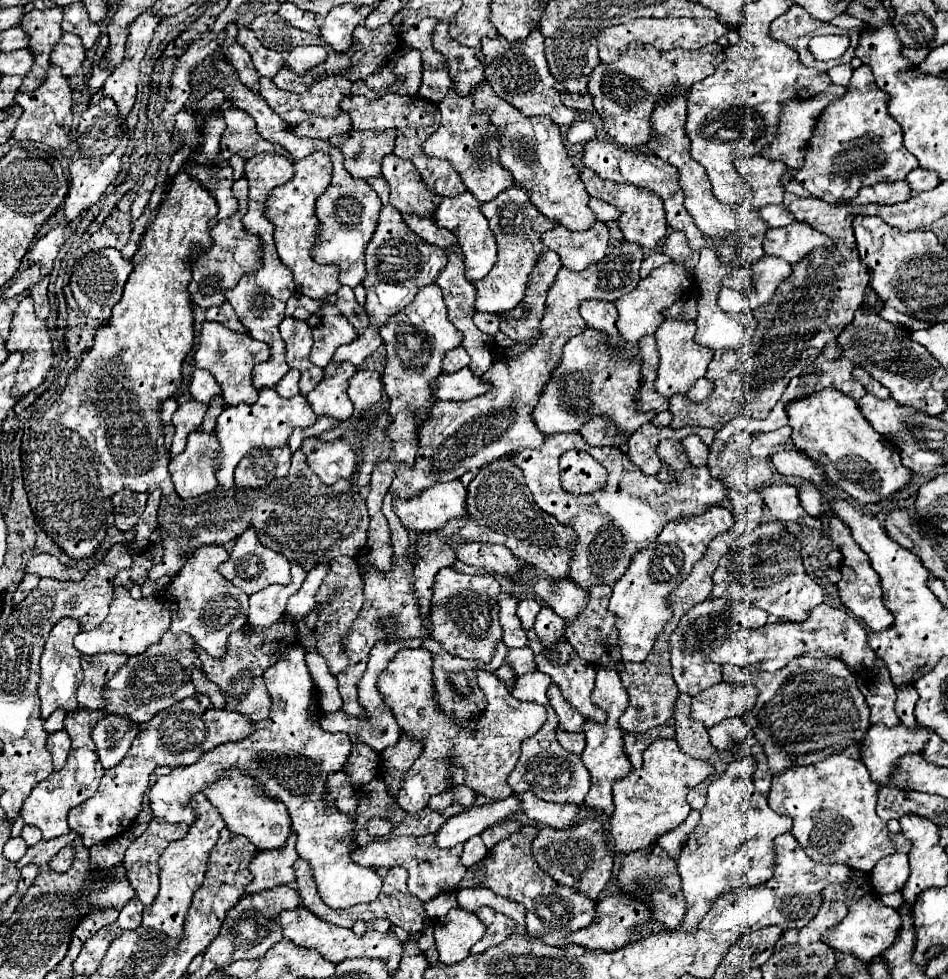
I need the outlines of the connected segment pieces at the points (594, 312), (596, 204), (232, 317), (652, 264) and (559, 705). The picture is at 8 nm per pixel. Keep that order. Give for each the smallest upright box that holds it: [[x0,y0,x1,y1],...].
[[579,300,619,344],[589,198,619,222],[205,302,247,334],[641,252,671,268],[547,684,585,732]]

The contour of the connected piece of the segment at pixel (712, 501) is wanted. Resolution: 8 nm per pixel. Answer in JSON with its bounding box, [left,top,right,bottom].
[513,432,727,590]

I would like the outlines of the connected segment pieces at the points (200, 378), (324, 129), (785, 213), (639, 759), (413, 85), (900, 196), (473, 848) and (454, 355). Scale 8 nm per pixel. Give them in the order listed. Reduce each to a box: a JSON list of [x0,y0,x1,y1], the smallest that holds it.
[[189,368,221,404],[293,112,351,140],[761,204,791,228],[625,726,675,768],[397,50,421,96],[849,182,911,204],[461,836,487,868],[443,346,469,372]]

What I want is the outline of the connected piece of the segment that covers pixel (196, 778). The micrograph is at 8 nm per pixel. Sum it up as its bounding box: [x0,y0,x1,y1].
[149,644,383,910]

